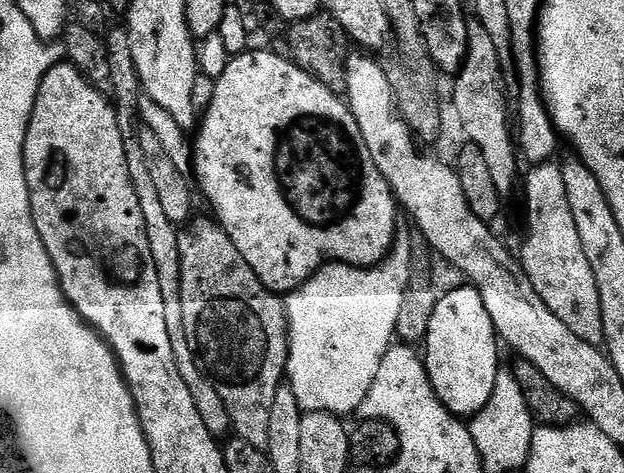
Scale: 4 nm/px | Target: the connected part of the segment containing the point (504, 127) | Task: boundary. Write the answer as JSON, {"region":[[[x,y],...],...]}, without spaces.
{"region":[[[478,23],[472,24],[467,30],[467,58],[454,78],[455,94],[451,101],[455,104],[455,113],[459,116],[459,125],[467,136],[466,140],[481,147],[497,191],[507,195],[515,185],[521,157],[517,152],[512,122],[507,122],[507,95],[503,91],[503,73],[505,66],[499,61],[493,39],[489,39],[489,35]]]}

